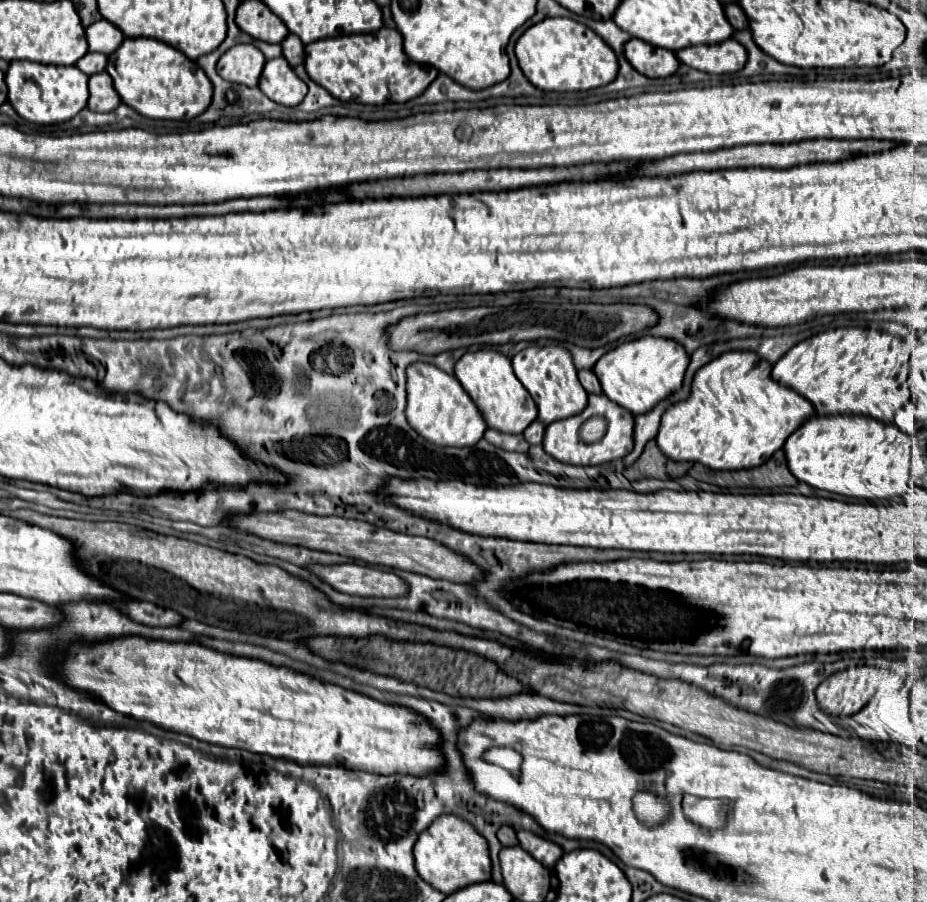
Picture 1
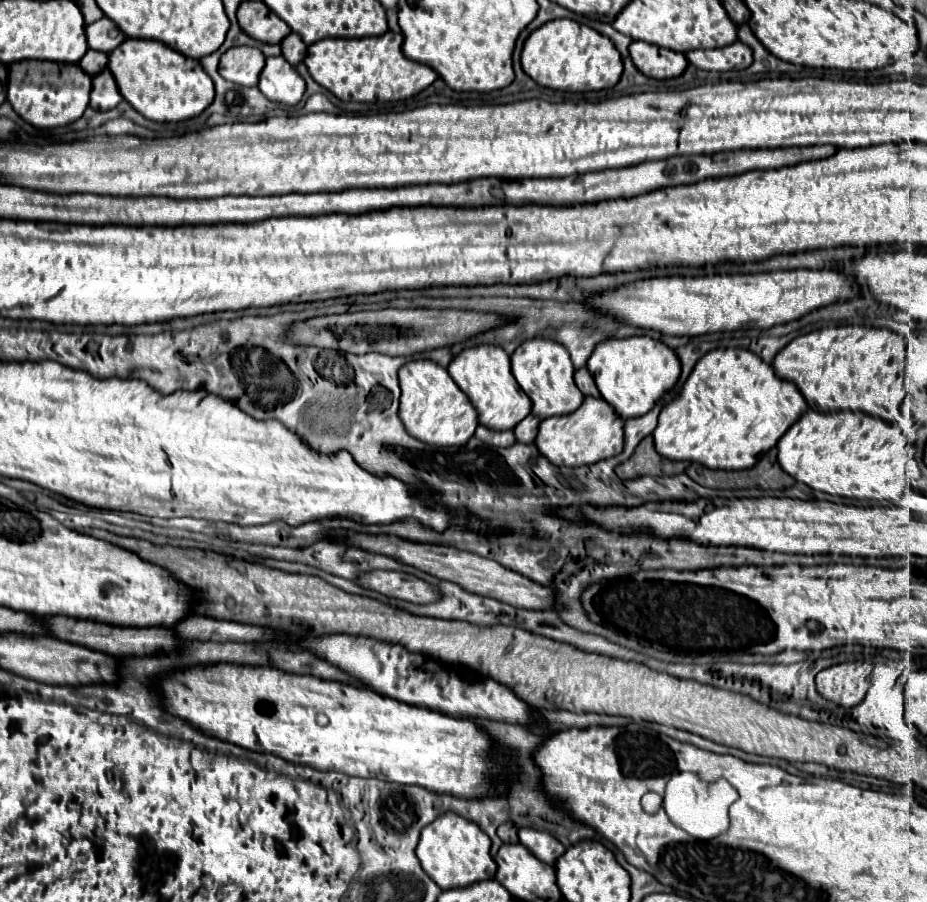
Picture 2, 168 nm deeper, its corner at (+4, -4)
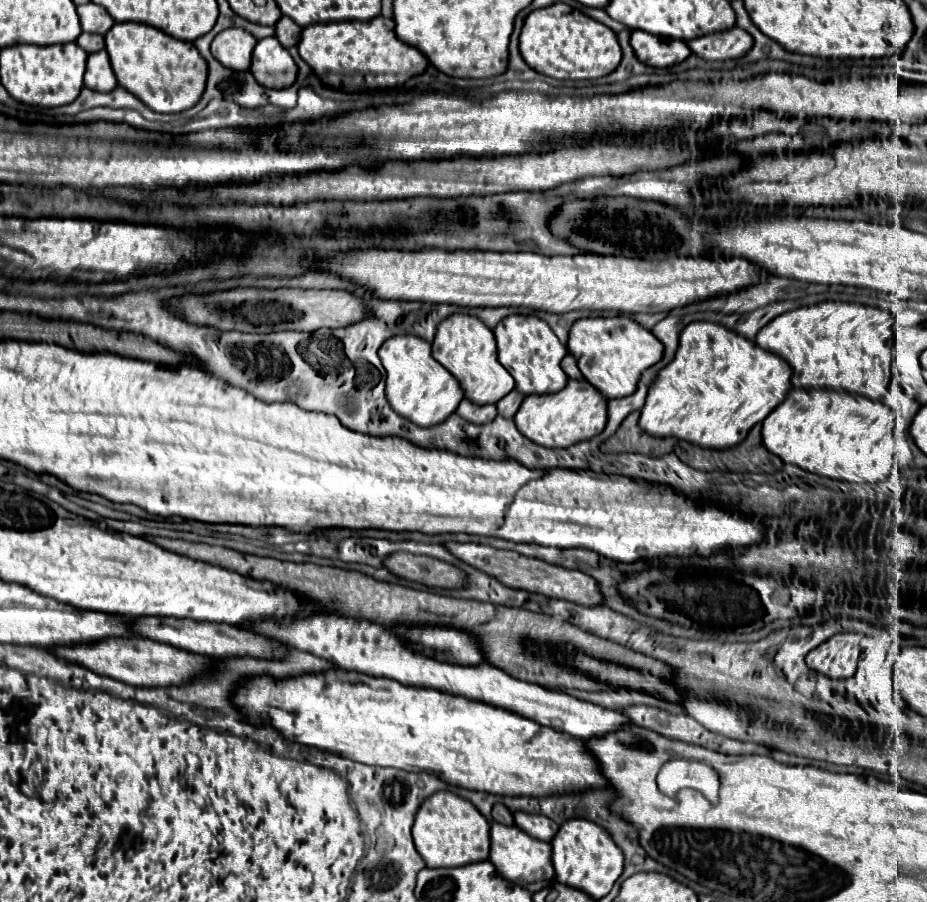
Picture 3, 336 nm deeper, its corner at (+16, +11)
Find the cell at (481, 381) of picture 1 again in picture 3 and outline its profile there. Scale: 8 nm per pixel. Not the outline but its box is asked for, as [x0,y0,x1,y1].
[432,314,514,404]

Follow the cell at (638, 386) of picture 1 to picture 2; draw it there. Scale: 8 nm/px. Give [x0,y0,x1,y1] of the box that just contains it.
[586,337,680,419]

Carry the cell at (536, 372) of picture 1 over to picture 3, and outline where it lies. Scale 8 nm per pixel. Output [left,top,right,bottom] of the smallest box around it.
[494,314,568,396]

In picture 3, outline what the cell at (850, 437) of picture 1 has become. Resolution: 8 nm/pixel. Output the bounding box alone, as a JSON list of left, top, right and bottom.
[762,390,894,484]

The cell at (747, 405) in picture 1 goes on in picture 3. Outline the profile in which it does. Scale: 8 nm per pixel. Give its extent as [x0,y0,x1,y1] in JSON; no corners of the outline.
[640,322,792,450]

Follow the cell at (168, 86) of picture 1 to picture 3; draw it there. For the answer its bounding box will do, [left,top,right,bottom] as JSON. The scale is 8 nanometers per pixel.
[104,22,208,114]

